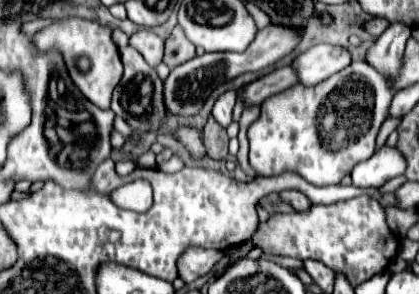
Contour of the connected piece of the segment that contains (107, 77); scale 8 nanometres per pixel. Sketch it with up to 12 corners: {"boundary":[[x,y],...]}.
{"boundary":[[69,17],[39,31],[73,83],[109,109],[123,75],[109,27]]}

